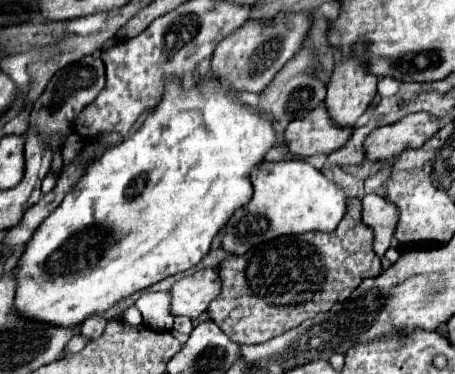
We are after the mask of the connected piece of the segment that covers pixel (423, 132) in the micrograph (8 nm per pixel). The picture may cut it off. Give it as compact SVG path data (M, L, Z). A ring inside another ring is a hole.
M413 113L401 121L377 127L365 137L365 159L379 161L397 157L403 149L417 149L439 131L439 119L429 113Z

